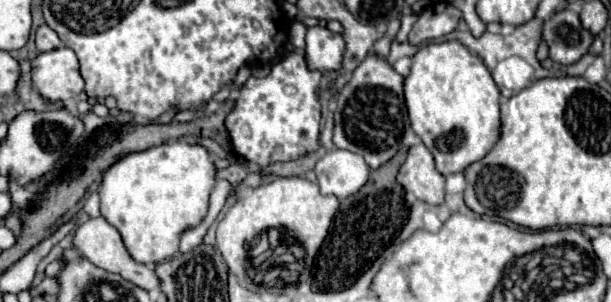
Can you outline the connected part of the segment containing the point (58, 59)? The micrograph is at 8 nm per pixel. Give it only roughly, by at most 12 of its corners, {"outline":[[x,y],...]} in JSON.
{"outline":[[66,46],[36,56],[32,82],[42,98],[70,102],[84,90]]}

